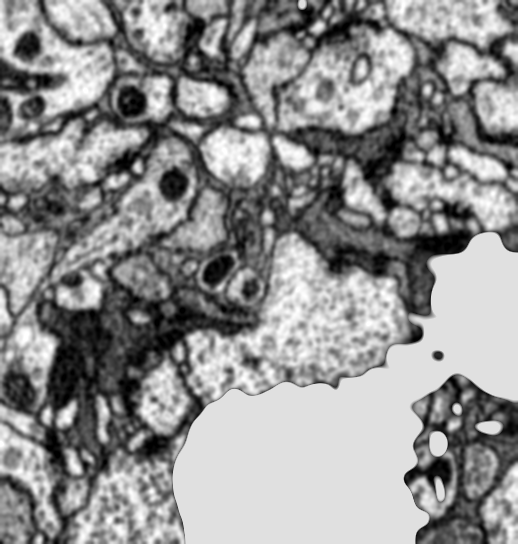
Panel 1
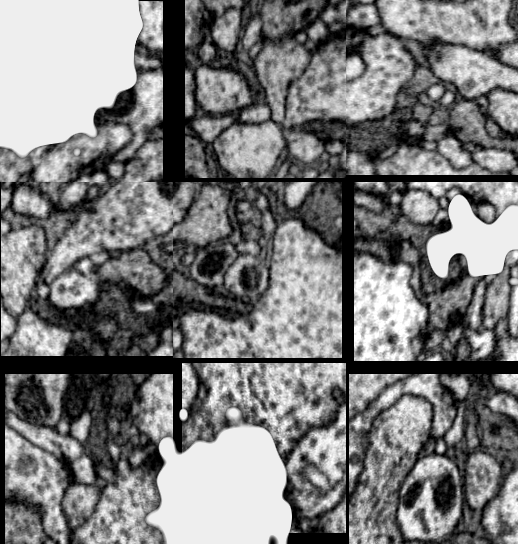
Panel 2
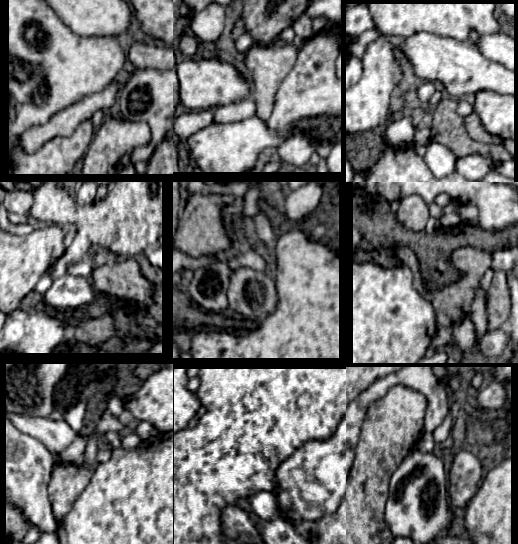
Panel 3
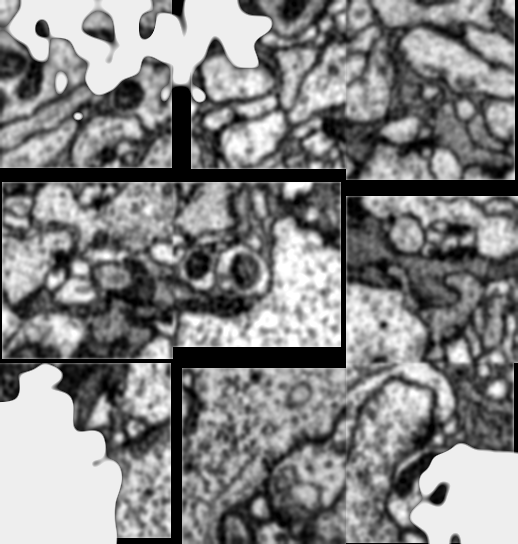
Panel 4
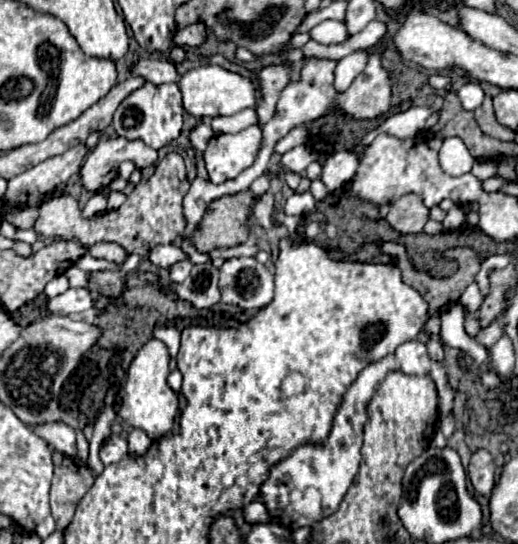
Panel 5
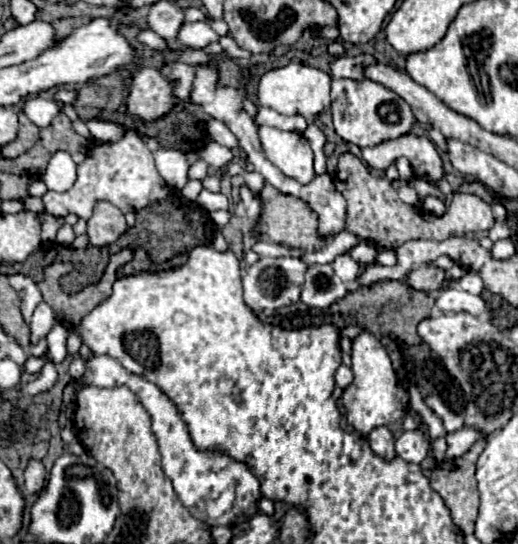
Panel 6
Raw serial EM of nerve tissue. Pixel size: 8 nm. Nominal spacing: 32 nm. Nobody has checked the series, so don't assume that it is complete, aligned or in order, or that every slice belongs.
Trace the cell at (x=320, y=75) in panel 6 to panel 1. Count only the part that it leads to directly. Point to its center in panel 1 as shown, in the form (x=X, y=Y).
(x=198, y=100)

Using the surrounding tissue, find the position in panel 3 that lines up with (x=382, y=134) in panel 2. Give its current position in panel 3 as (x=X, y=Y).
(x=377, y=145)

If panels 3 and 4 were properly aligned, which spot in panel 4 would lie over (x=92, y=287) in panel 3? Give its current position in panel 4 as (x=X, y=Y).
(x=101, y=286)

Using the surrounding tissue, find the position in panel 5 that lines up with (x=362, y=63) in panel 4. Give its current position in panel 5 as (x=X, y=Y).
(x=365, y=59)

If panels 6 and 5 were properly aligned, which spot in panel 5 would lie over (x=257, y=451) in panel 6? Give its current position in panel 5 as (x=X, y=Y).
(x=261, y=454)

